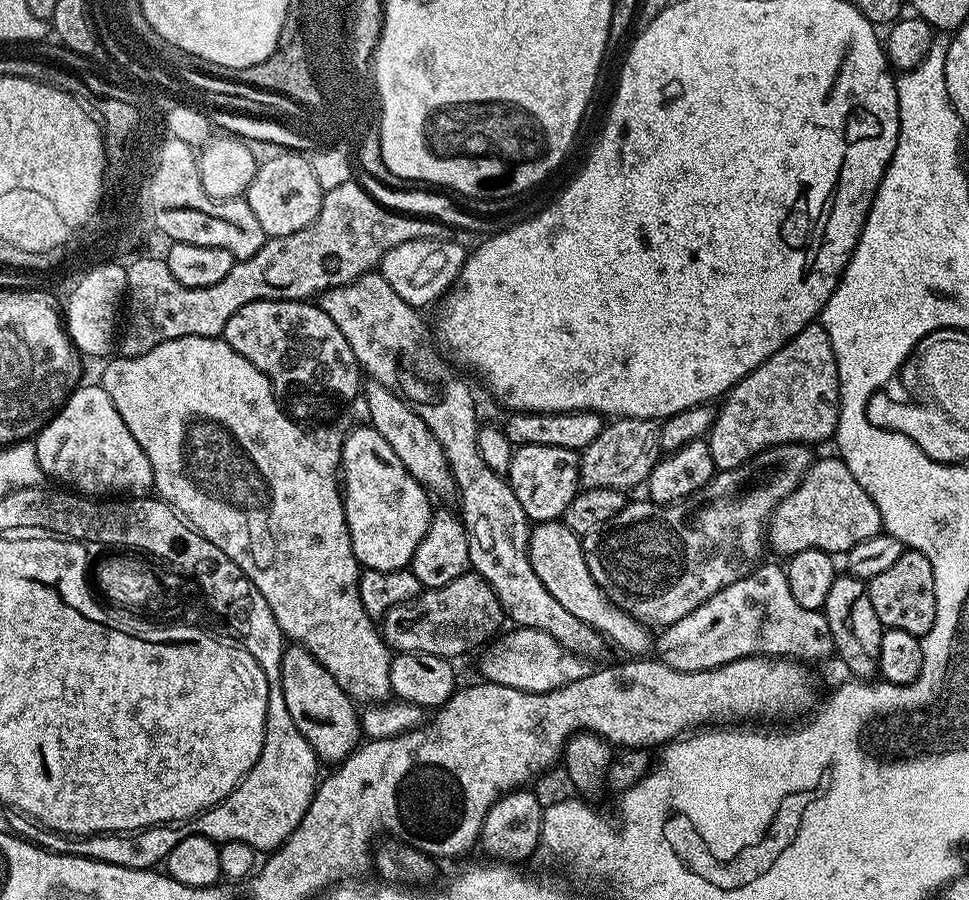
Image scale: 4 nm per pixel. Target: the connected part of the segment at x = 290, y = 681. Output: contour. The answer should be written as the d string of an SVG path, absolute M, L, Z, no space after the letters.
M289 643L285 647L280 669L282 670L282 695L286 697L286 710L290 710L290 718L294 718L294 726L302 730L302 738L310 742L310 746L321 761L343 762L351 752L356 751L362 740L361 713L352 697L346 694L346 690L342 690L342 686L338 686L338 682L334 682L334 674L330 674L330 670L326 670L326 666L322 666L322 662L318 662L318 658L314 658L314 654L310 654L310 650L306 650L301 644Z

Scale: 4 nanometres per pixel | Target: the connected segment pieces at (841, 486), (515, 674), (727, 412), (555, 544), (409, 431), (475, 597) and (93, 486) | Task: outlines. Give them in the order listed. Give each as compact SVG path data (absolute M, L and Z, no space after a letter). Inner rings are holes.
M835 455L817 459L804 475L804 481L788 495L768 519L767 543L784 558L802 550L822 550L829 554L846 554L858 542L881 535L878 506L858 486L858 478L850 474L844 461Z
M522 627L512 631L516 632L510 633L509 636L501 635L495 641L497 644L480 660L480 670L487 683L501 684L507 688L527 692L550 692L578 682L580 678L588 675L589 661L579 652L568 651L550 634Z
M813 322L805 326L790 343L782 346L782 350L766 358L762 366L739 380L723 397L722 403L724 405L719 405L716 421L712 423L706 437L710 446L710 458L714 458L714 466L721 472L734 470L762 450L779 444L817 446L816 444L822 443L823 440L831 441L836 435L840 417L840 383L834 346L830 346L830 338L824 325Z
M541 520L531 525L528 533L528 553L530 566L534 566L534 574L560 605L574 618L586 622L595 632L599 632L605 641L617 644L629 657L640 658L651 653L654 648L654 636L648 632L649 625L635 620L630 613L622 610L594 582L594 574L590 574L590 566L586 566L586 554L581 537L574 534L560 520Z
M368 380L363 385L363 400L365 406L368 407L367 423L374 430L378 430L378 434L382 434L382 438L386 438L390 450L394 450L394 454L398 454L398 458L402 458L402 466L406 466L409 474L418 483L423 484L433 497L448 495L451 497L456 491L456 483L450 474L446 454L442 450L442 446L438 446L438 438L434 438L434 434L430 434L430 426L426 426L426 422L422 422L422 418L418 418L418 414L414 414L408 401L395 388L388 388L376 380Z
M469 570L446 586L421 591L415 600L394 606L382 618L382 635L393 653L421 652L457 658L490 636L495 637L505 620L506 613L492 587Z
M99 383L86 384L77 387L68 397L63 408L35 437L38 462L45 477L52 479L53 476L61 485L93 498L108 498L113 494L127 494L132 498L147 497L154 488L150 458L146 458L142 446L134 442L134 434L126 430L126 422L122 422L118 410L114 410L114 402L110 402L110 394L106 394L106 390L100 387Z

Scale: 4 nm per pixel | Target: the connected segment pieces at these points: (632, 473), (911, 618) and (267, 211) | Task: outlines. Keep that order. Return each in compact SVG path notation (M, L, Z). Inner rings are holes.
M638 418L613 419L605 423L602 434L590 442L580 453L580 483L584 488L616 488L627 493L647 481L660 459L660 430L657 421Z
M905 550L894 566L882 570L882 574L867 581L867 585L874 614L878 614L878 622L882 622L885 629L906 630L906 634L922 638L934 626L934 566L930 566L930 558L926 558L926 554Z
M280 150L269 160L259 161L254 182L250 182L246 199L250 210L254 210L258 222L262 222L265 237L294 234L294 230L302 230L318 218L318 210L322 206L325 190L320 188L311 162L307 155L299 151Z

